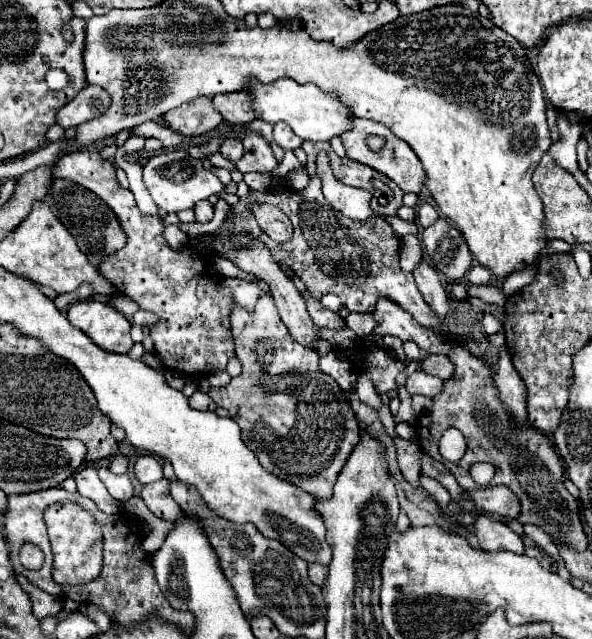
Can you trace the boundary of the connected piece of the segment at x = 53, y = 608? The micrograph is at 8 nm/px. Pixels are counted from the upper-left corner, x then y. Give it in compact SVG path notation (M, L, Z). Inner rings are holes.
M17 575L19 585L23 587L23 591L29 595L31 603L33 603L33 615L37 619L45 619L45 617L53 617L63 609L63 599L49 595L45 591L41 591L39 587L35 587L33 583L29 583L23 575Z

